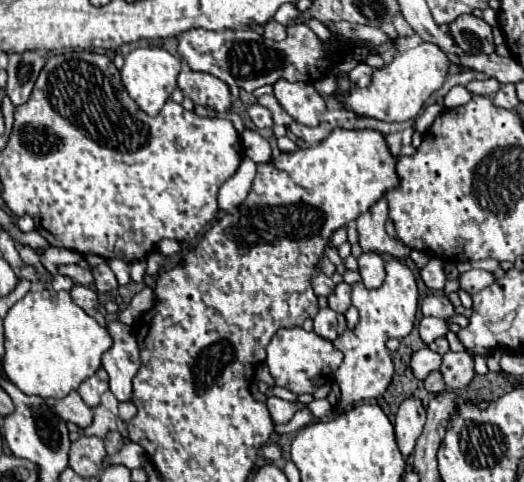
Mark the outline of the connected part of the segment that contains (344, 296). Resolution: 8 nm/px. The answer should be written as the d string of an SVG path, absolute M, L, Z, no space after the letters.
M340 282L336 284L334 292L328 296L328 304L332 310L344 314L350 308L350 296L352 296L352 286L346 282Z

